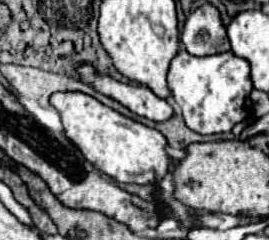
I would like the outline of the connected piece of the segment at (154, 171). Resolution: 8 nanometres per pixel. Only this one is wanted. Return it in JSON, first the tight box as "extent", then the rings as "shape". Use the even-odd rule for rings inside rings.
{"extent":[50,93,174,185],"shape":[[[54,93],[50,101],[60,111],[66,137],[96,169],[104,171],[110,179],[118,183],[150,185],[156,183],[158,177],[172,171],[174,161],[166,153],[168,141],[160,131],[124,117],[84,93]]]}

